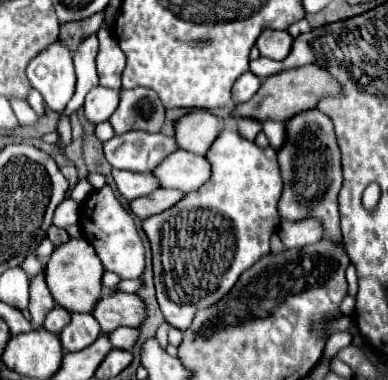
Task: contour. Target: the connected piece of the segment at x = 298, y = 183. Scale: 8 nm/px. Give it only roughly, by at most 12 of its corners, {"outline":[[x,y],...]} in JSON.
{"outline":[[318,108],[276,150],[280,220],[316,218],[340,244],[342,162]]}

